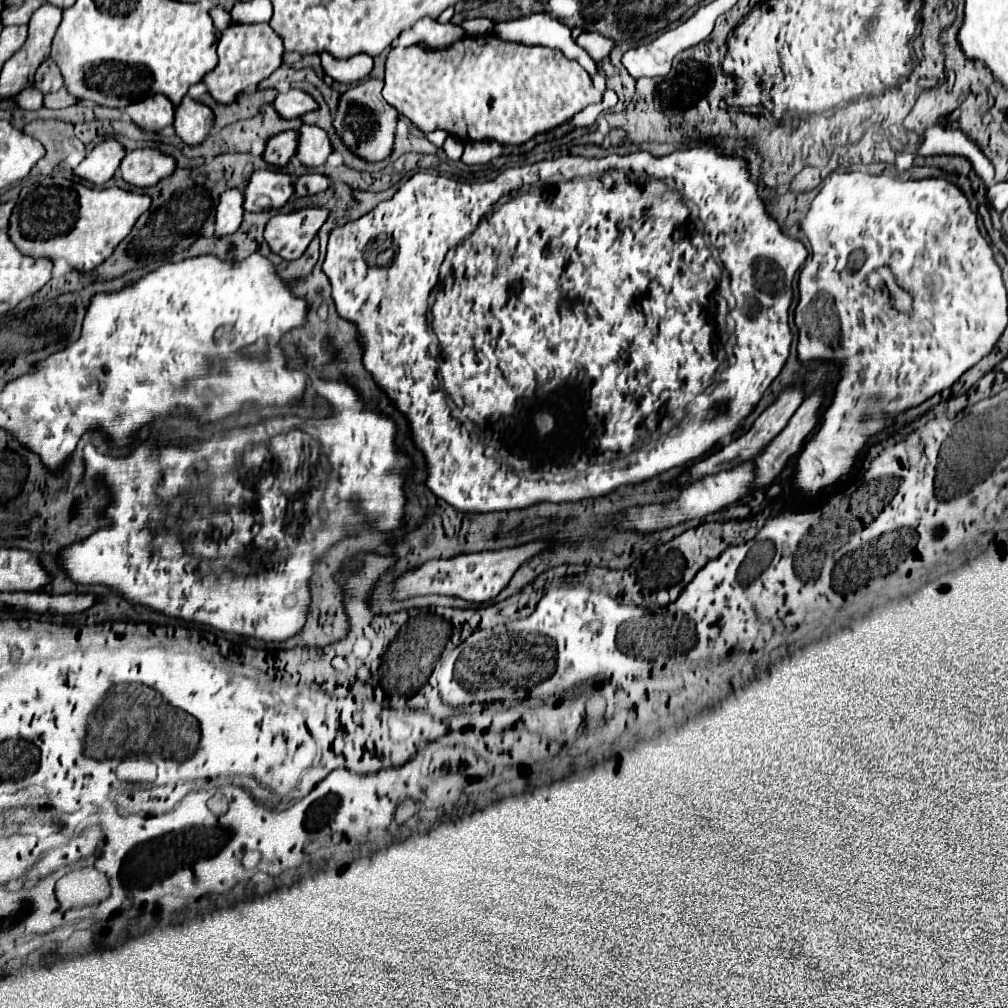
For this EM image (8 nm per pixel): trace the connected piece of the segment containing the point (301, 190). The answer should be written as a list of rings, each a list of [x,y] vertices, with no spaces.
[[[311,173],[311,175],[301,175],[295,181],[295,193],[305,197],[305,195],[315,195],[325,191],[331,185],[331,179],[327,175],[319,175],[319,173]]]

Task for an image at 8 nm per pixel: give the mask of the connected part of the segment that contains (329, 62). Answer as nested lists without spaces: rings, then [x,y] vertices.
[[[321,53],[321,65],[337,83],[357,83],[365,79],[373,69],[373,59],[359,53],[349,59],[335,59],[329,53]]]

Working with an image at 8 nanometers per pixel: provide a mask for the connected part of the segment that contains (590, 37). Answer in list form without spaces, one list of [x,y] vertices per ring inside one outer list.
[[[581,33],[581,35],[575,39],[575,43],[577,43],[579,47],[583,47],[593,61],[601,61],[601,59],[607,57],[609,51],[615,47],[615,43],[613,43],[611,39],[599,35],[599,33]]]

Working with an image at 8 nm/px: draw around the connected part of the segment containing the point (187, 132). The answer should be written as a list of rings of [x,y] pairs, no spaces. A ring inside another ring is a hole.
[[[183,97],[181,105],[175,109],[173,127],[187,145],[199,145],[213,127],[213,121],[215,115],[207,105],[193,101],[191,97]]]

